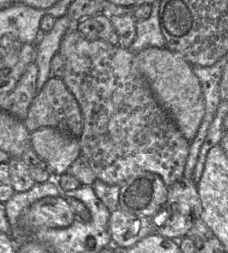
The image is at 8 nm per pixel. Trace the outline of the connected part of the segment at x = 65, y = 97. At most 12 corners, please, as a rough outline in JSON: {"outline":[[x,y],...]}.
{"outline":[[52,75],[23,123],[30,133],[52,127],[77,138],[76,98]]}

